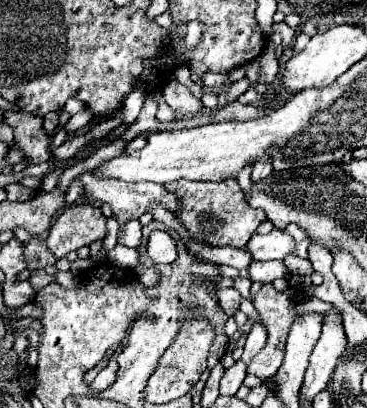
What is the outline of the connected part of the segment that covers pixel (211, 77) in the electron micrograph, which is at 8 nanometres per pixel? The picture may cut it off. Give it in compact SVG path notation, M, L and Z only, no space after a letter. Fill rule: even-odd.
M207 72L202 76L202 81L207 87L221 87L228 82L228 74Z

